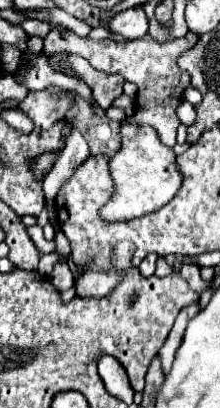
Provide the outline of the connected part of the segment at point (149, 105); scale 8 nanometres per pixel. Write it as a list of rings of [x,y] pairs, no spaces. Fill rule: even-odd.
[[[50,23],[50,33],[44,39],[44,53],[56,55],[60,51],[68,51],[68,53],[88,59],[94,69],[100,69],[104,73],[120,73],[124,79],[136,83],[138,85],[136,111],[130,117],[130,121],[134,121],[134,125],[140,123],[140,125],[154,127],[158,131],[162,143],[174,147],[176,131],[180,127],[176,109],[184,99],[184,91],[190,87],[190,75],[184,69],[178,69],[178,57],[186,49],[192,49],[196,43],[198,43],[196,33],[188,33],[186,37],[170,41],[170,43],[156,43],[156,41],[152,41],[150,35],[136,39],[136,41],[120,41],[120,43],[112,41],[112,39],[92,41],[86,37],[78,37],[72,31],[62,35],[62,27]]]

